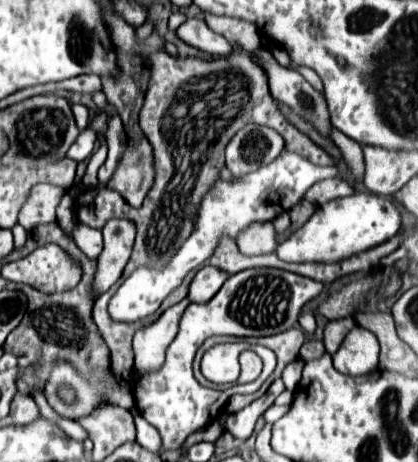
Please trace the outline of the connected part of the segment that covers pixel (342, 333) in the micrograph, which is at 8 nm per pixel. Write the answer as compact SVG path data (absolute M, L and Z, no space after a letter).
M339 318L339 320L331 320L325 328L325 336L323 336L323 344L327 348L329 354L335 354L337 348L341 346L343 338L347 336L347 332L355 326L353 318Z

